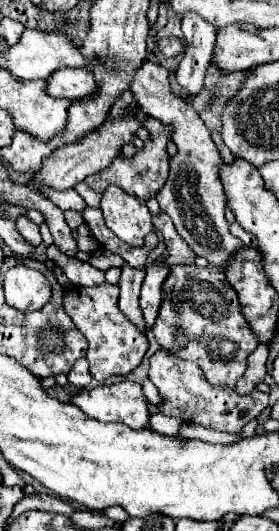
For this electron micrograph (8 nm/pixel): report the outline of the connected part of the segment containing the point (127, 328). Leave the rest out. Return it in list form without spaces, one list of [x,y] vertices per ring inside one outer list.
[[[102,283],[100,287],[72,287],[64,295],[64,311],[74,321],[74,325],[88,339],[88,365],[96,381],[106,381],[114,375],[128,375],[134,371],[144,353],[148,351],[148,339],[136,325],[132,325],[118,309],[118,285]]]

